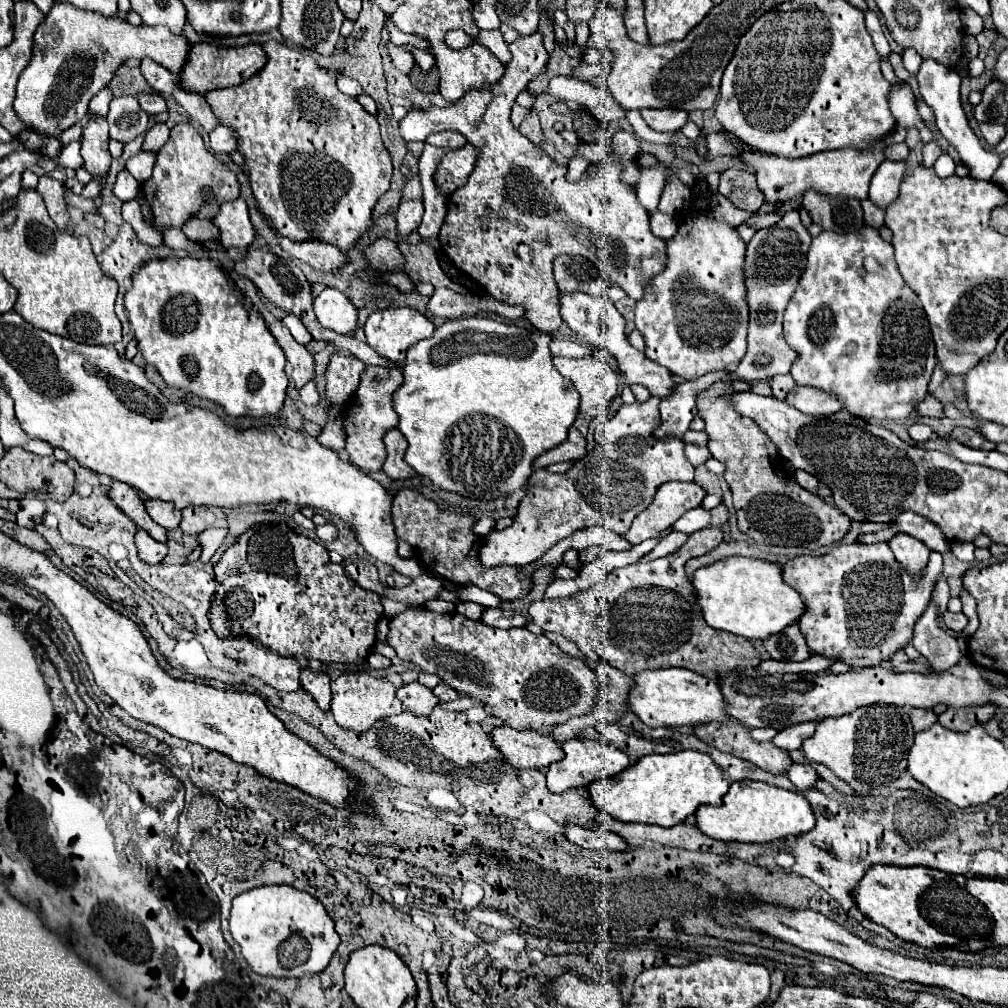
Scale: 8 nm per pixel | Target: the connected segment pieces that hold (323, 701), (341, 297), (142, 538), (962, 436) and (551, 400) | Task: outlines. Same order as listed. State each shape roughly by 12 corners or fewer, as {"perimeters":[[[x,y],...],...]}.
{"perimeters":[[[302,669],[302,689],[330,711],[330,677]],[[326,287],[314,301],[322,327],[352,333],[358,307]],[[146,531],[136,533],[138,555],[158,565],[168,553],[166,543]],[[954,427],[952,437],[976,449],[994,449],[982,433],[970,427]],[[460,317],[410,345],[404,461],[492,501],[568,437],[552,335]]]}

